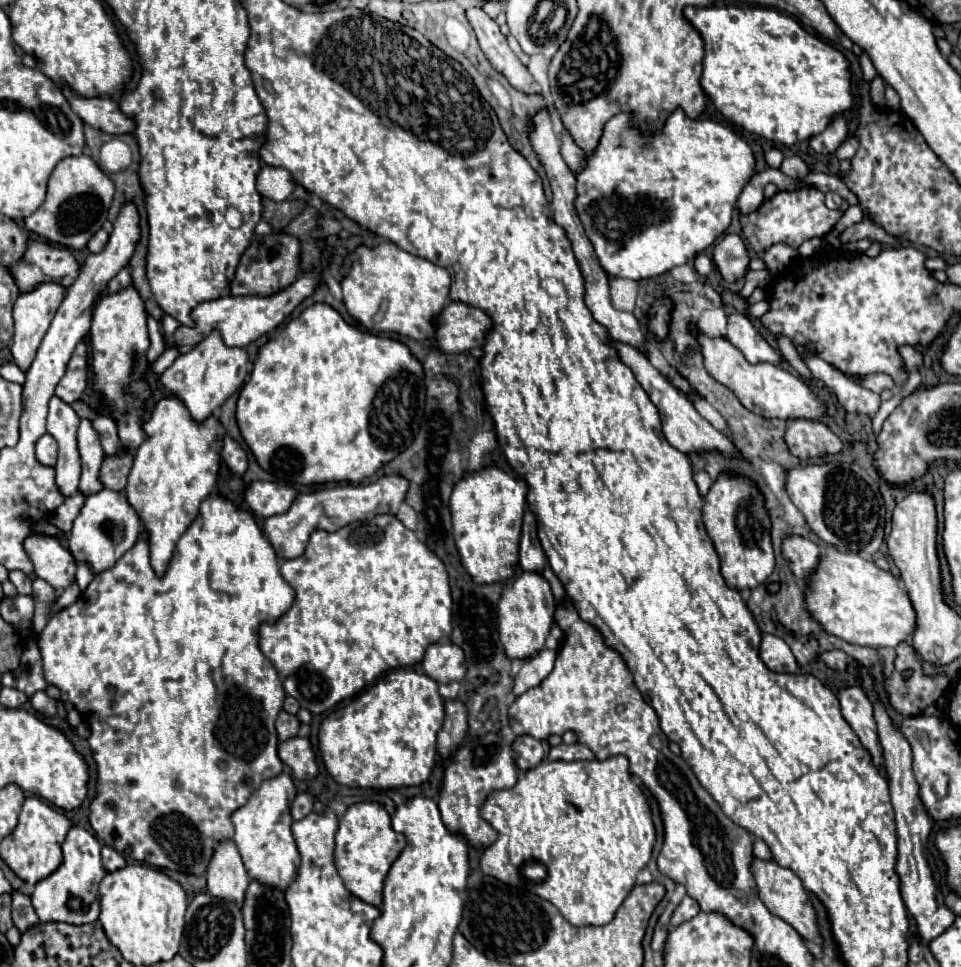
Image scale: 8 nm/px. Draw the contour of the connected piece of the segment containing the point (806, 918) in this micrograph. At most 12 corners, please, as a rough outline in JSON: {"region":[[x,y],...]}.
{"region":[[753,860],[763,904],[803,938],[823,944],[801,880],[777,862]]}

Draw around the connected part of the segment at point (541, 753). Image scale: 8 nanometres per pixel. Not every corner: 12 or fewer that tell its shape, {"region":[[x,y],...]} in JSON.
{"region":[[531,736],[513,740],[517,770],[531,770],[549,752],[549,744]]}

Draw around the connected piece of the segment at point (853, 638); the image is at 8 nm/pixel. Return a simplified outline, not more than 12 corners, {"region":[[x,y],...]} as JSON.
{"region":[[827,546],[803,590],[819,626],[895,648],[915,630],[899,580]]}

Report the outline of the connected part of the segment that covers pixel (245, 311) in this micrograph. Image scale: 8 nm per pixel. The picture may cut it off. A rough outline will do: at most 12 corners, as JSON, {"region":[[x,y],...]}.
{"region":[[315,274],[267,296],[225,296],[193,308],[179,326],[185,354],[211,330],[247,348],[317,288]]}

